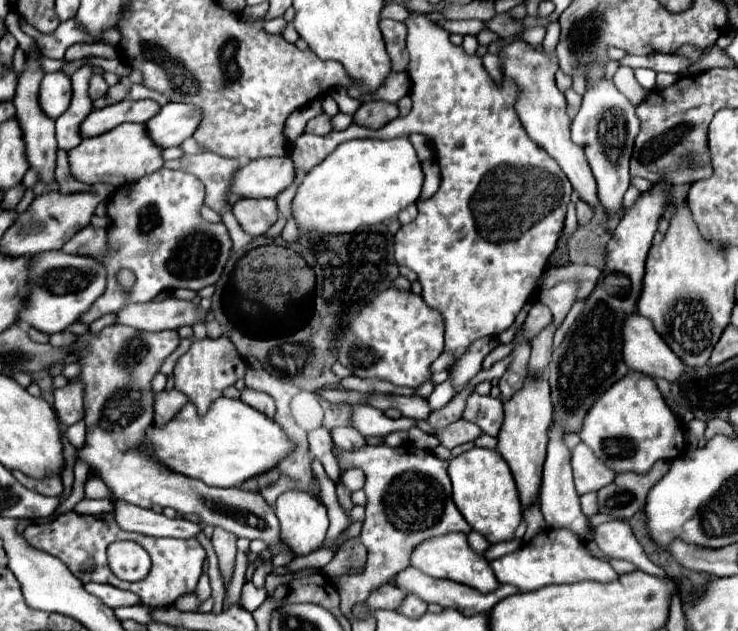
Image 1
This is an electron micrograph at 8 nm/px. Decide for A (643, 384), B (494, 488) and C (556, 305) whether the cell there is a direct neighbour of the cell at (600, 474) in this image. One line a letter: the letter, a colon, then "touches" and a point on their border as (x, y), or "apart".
A: touches (598, 457)
B: apart
C: apart

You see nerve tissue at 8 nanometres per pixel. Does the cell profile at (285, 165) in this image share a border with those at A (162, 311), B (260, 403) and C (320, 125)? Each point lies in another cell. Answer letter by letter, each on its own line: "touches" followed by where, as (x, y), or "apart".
A: apart
B: apart
C: apart

